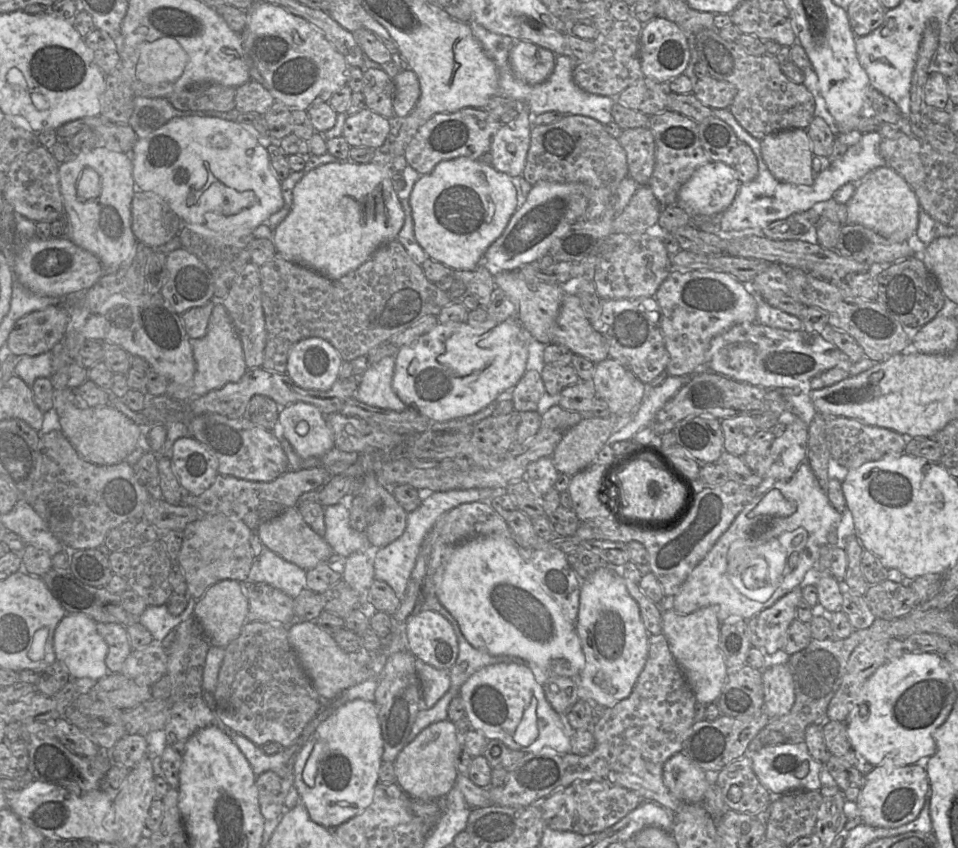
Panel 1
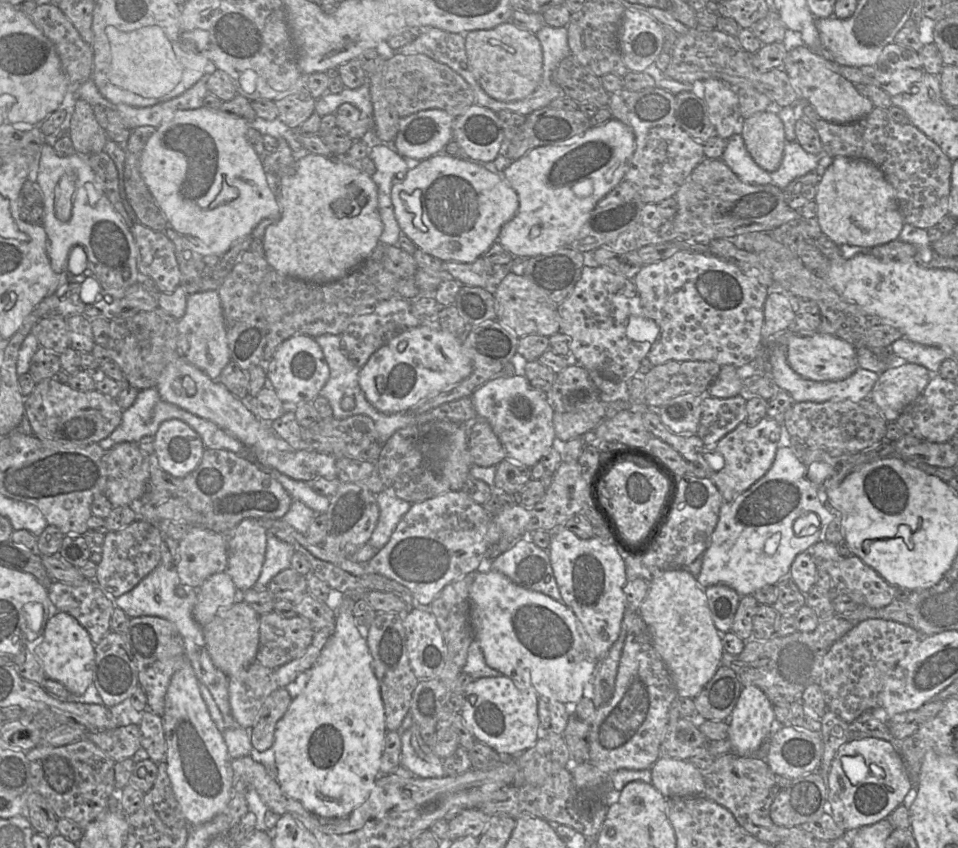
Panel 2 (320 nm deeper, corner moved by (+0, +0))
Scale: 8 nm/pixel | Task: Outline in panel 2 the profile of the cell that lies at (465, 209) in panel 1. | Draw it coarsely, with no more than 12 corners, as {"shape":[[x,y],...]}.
{"shape":[[434,155],[391,189],[417,249],[472,263],[516,214],[503,177]]}

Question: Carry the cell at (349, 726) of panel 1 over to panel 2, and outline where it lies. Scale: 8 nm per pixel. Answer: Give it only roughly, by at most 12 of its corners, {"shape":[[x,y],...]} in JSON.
{"shape":[[343,598],[277,722],[274,777],[322,818],[380,773],[384,704]]}

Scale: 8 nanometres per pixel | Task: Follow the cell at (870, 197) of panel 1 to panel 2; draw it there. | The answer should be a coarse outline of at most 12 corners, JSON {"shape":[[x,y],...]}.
{"shape":[[835,156],[814,201],[838,246],[873,248],[905,224],[872,162]]}

